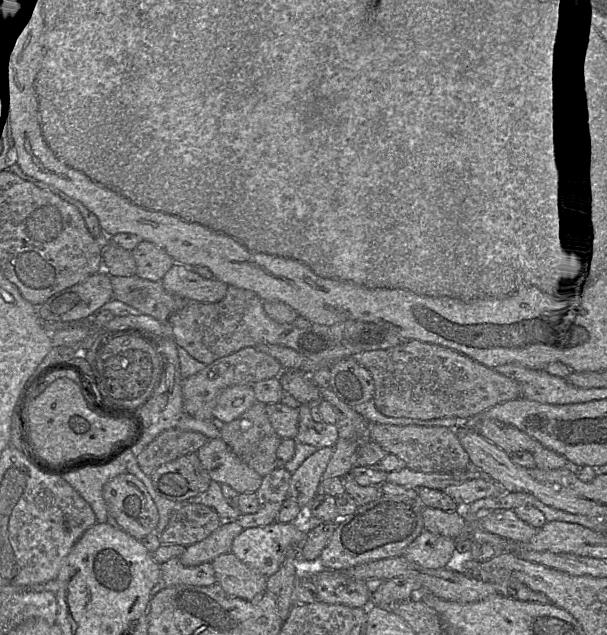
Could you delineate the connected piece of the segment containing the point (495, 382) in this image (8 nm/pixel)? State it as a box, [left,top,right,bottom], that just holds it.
[350,340,522,422]

